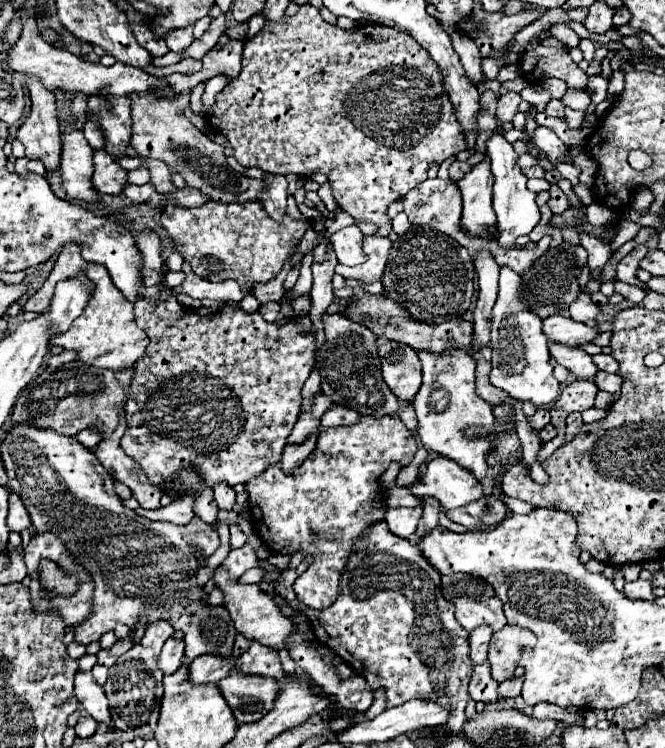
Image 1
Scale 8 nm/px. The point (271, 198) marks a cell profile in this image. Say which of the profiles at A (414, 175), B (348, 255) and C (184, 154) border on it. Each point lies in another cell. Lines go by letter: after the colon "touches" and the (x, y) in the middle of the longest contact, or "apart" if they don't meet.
A: touches (275, 173)
B: apart
C: touches (263, 191)

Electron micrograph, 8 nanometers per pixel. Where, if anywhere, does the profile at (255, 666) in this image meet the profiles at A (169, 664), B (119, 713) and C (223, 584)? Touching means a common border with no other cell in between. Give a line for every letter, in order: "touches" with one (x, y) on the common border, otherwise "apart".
A: apart
B: apart
C: touches (263, 644)

